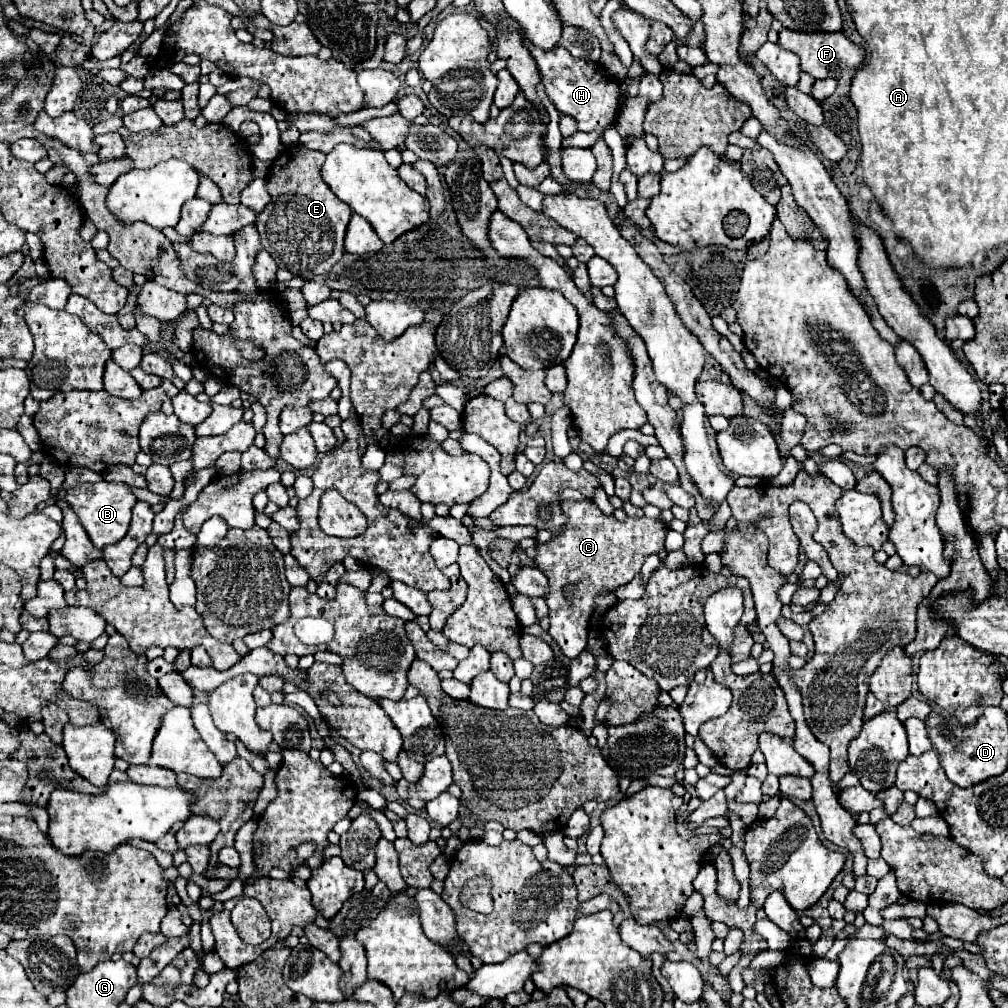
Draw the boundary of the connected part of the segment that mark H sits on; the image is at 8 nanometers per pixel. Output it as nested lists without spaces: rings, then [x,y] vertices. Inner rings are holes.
[[[524,40],[524,46],[530,50],[534,60],[538,62],[546,96],[556,106],[556,110],[564,116],[572,116],[576,120],[580,132],[596,130],[602,138],[604,130],[612,128],[612,124],[616,122],[618,112],[620,112],[622,94],[620,94],[616,80],[610,78],[608,74],[604,74],[600,64],[582,58],[574,58],[570,52],[562,50],[560,46],[556,46],[554,50],[548,50],[548,52],[542,48],[536,48],[534,44],[528,44],[528,40]]]

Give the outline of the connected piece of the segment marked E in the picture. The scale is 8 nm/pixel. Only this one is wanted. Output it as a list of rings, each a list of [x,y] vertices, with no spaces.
[[[302,144],[288,146],[270,164],[266,190],[272,202],[258,214],[256,228],[264,250],[274,258],[278,268],[286,268],[294,276],[310,278],[328,272],[344,254],[344,236],[352,210],[338,200],[330,186],[322,180],[320,168],[324,154],[308,150]]]

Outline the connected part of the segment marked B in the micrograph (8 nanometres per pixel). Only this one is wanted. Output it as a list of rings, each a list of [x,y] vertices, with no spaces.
[[[102,480],[102,482],[96,482],[96,484],[80,484],[80,486],[70,488],[66,492],[66,502],[76,512],[78,520],[84,526],[86,534],[90,536],[92,544],[98,550],[102,550],[104,546],[116,544],[126,536],[130,516],[132,516],[132,506],[136,504],[136,496],[130,492],[128,484]]]

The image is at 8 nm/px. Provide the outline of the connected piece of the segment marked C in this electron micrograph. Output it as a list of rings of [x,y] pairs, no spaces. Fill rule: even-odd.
[[[564,500],[562,512],[570,520],[568,528],[548,544],[536,546],[536,564],[550,580],[550,592],[546,596],[546,604],[550,608],[548,634],[558,644],[562,656],[576,658],[586,648],[588,620],[594,612],[594,598],[598,592],[602,588],[616,590],[618,586],[628,584],[642,568],[644,560],[664,548],[668,528],[666,524],[646,516],[618,522],[616,518],[604,516],[590,500]]]

